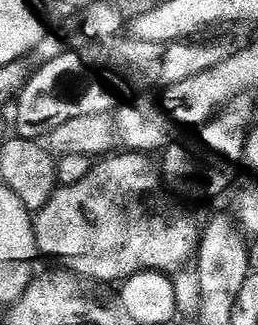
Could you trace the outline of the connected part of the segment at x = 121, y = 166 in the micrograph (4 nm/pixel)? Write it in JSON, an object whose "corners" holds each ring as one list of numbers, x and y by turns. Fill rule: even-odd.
{"corners":[[113,153,107,157,101,158,95,164,93,171,88,177,83,177,82,181,77,184,61,186,56,191,52,200,42,208,34,219,34,230,36,233,36,246,41,252,43,250,52,259,61,259,61,264,67,265,75,274,83,277,85,280,93,281,97,279,100,283,116,283,128,280,132,275,142,273,143,271,161,271,165,273,177,273,185,270,196,259,198,255,198,246,200,243,200,235,198,232,198,223,191,219,182,208,176,207,177,200,166,190,165,180,162,178,161,168,158,166,155,158,149,157,144,153]]}

